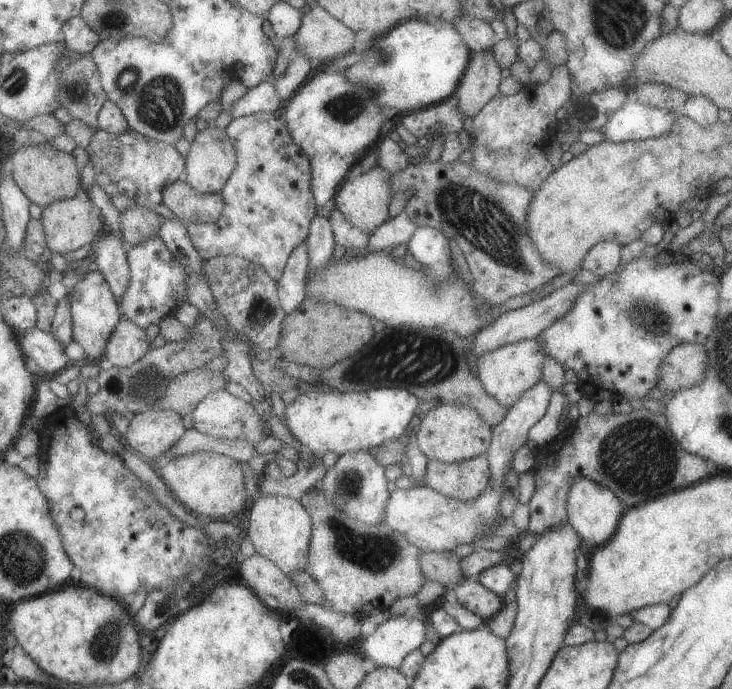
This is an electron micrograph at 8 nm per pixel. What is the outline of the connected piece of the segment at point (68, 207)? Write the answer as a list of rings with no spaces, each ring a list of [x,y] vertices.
[[[85,196],[55,201],[55,204],[44,206],[42,218],[49,248],[53,253],[65,256],[79,250],[86,244],[97,241],[106,229],[106,223],[101,220],[101,213],[94,202]]]

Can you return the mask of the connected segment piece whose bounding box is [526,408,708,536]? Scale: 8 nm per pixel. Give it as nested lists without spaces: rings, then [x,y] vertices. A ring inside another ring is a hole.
[[[645,408],[632,410],[628,414],[610,413],[600,415],[596,410],[586,416],[569,422],[567,428],[556,432],[556,438],[543,447],[534,447],[534,491],[528,502],[529,520],[526,528],[528,534],[542,535],[552,527],[565,525],[566,500],[570,486],[576,477],[585,477],[608,488],[625,506],[635,506],[639,502],[661,497],[661,494],[671,492],[681,487],[695,484],[707,476],[707,462],[700,456],[685,452],[672,435],[662,413],[652,413]]]

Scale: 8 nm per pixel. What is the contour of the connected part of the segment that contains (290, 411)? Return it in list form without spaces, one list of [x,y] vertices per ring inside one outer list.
[[[387,387],[365,392],[337,392],[321,388],[317,392],[301,392],[287,405],[286,422],[291,434],[313,454],[329,451],[344,455],[369,451],[394,438],[404,437],[413,416],[420,415],[423,401],[410,390]]]

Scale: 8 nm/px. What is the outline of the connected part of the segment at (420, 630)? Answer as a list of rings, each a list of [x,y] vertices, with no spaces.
[[[393,614],[375,632],[361,640],[357,649],[375,662],[375,666],[400,669],[411,652],[427,641],[428,624],[409,615]]]

